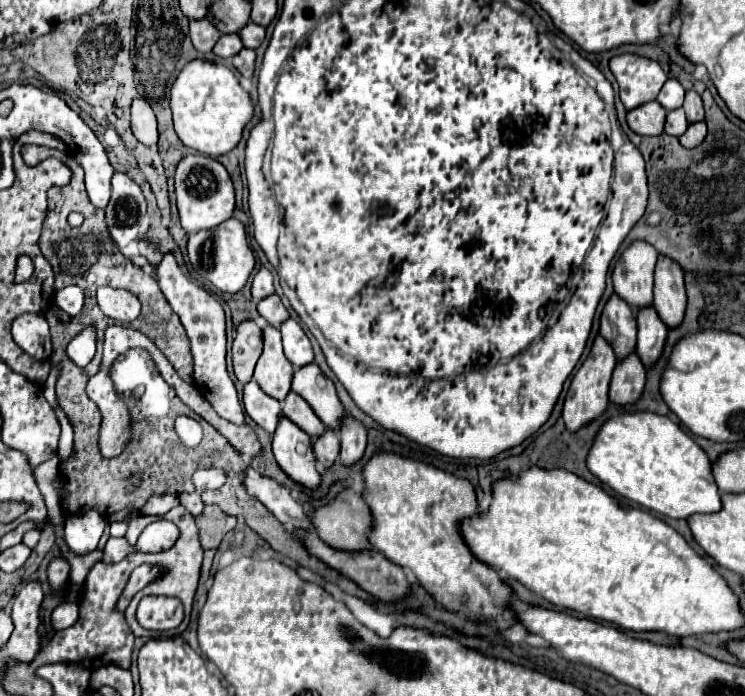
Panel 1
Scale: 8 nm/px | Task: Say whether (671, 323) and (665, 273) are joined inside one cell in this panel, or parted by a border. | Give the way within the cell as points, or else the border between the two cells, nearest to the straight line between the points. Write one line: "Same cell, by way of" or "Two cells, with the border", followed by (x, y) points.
Same cell, by way of (674, 312), (671, 296)

